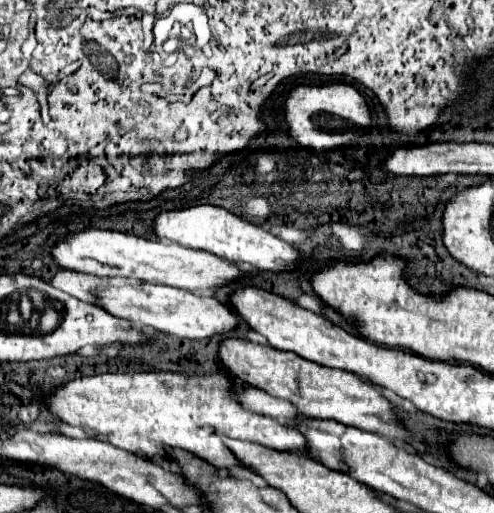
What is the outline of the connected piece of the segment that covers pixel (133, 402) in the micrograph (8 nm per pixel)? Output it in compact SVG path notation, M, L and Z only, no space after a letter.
M136 373L136 375L94 375L94 377L80 377L72 379L68 383L62 383L54 387L52 391L42 395L42 401L46 409L58 417L60 421L68 425L80 427L88 437L100 439L106 443L112 443L114 447L120 447L130 453L144 453L146 457L166 457L164 447L180 447L184 451L190 451L192 455L208 461L210 465L218 469L228 469L232 465L240 465L238 459L232 455L232 451L220 441L220 439L208 439L200 435L202 427L212 427L214 435L226 435L230 439L240 441L254 441L272 449L280 451L302 451L306 453L306 439L292 427L278 423L272 417L258 415L244 411L234 399L230 391L230 379L218 373L212 375L182 375L182 373Z

